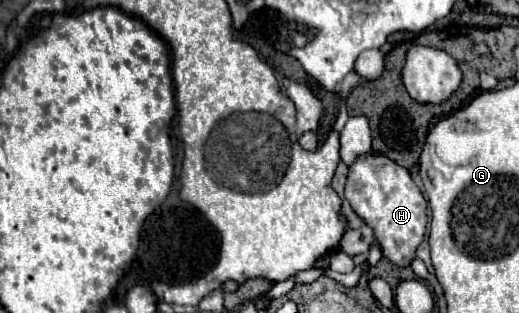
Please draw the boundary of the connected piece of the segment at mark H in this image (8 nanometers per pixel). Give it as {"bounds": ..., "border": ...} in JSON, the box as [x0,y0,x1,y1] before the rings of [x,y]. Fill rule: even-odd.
{"bounds":[346,153,426,267],"border":[[[368,153],[350,167],[346,181],[346,199],[374,231],[376,239],[382,245],[382,255],[400,267],[410,265],[414,251],[422,243],[426,231],[426,199],[412,181],[410,171],[402,165],[396,165],[384,155]]]}

